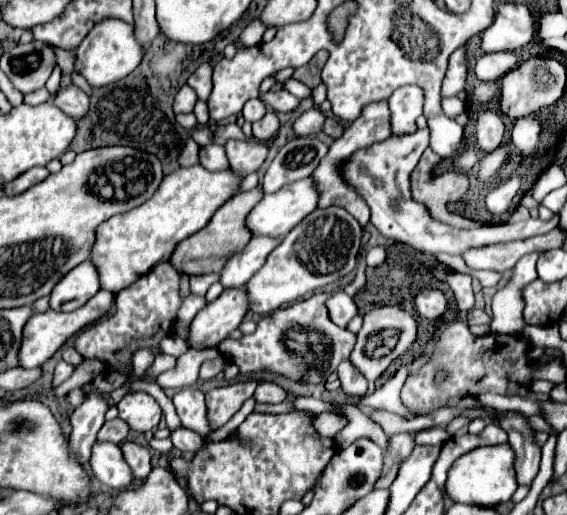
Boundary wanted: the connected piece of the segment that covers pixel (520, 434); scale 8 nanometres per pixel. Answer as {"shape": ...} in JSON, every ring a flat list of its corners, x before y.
{"shape":[[479,407,479,409,465,409,459,413,459,417,475,419,475,417,493,417,499,419,497,423,505,429,509,435,509,445,513,447,517,461,515,461,515,471,517,471,517,481,519,485,531,485,539,471,539,461,541,461,541,445,535,439,535,429,529,425,527,415,509,411,509,413,499,413,493,411,491,407]]}

